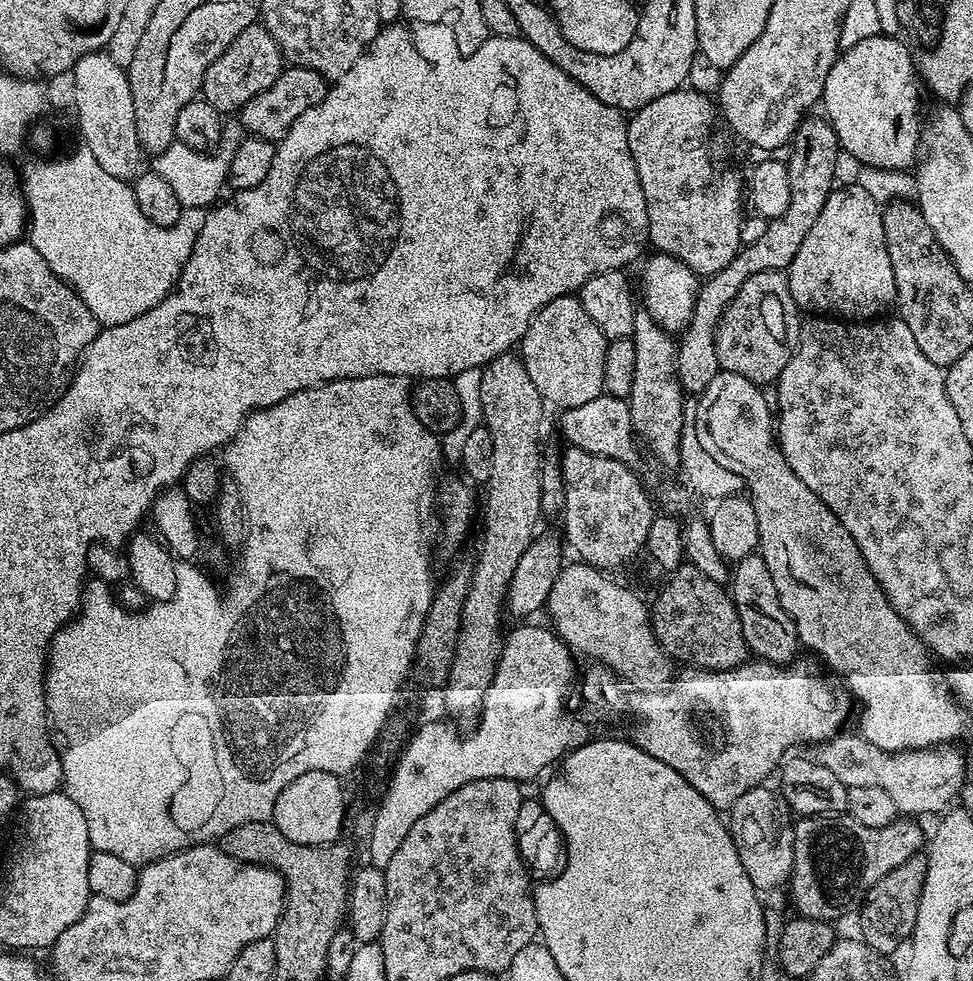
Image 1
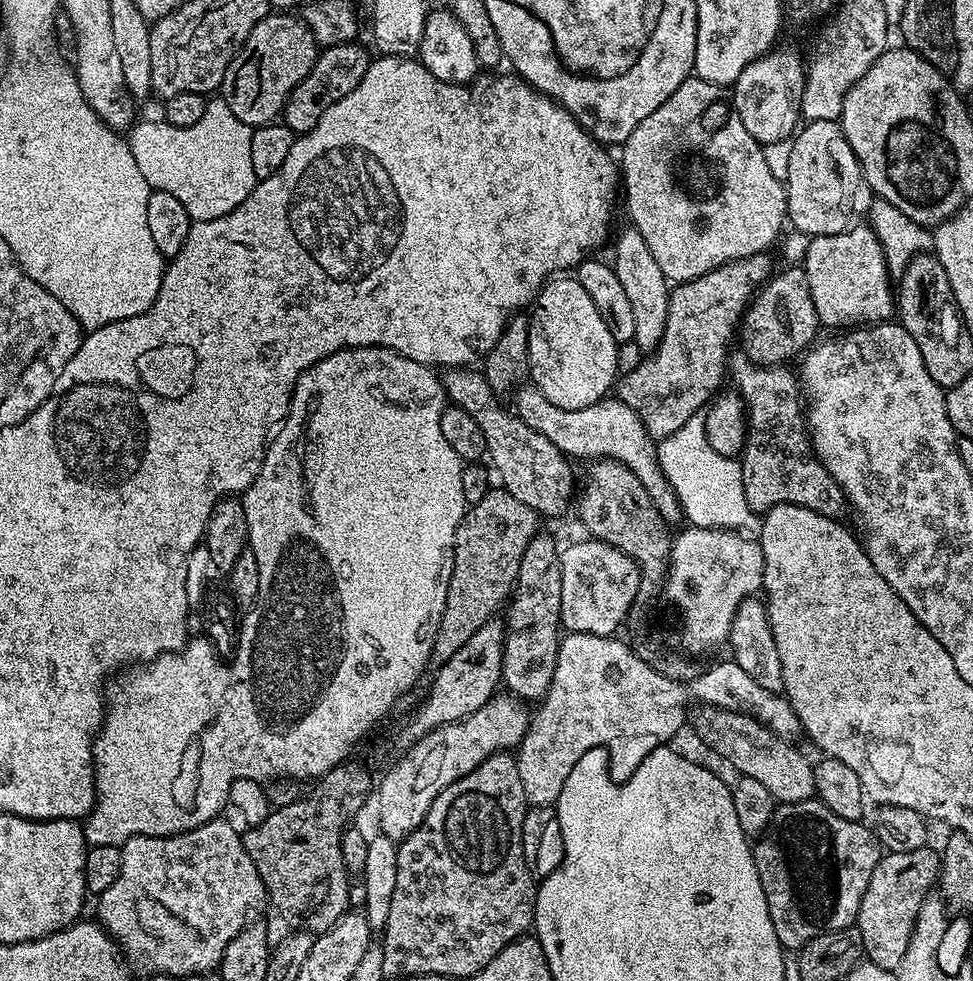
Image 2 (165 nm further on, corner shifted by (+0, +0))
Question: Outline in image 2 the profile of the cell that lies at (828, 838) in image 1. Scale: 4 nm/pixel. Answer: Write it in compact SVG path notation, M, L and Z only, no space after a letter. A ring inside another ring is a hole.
M811 798L793 804L777 803L767 828L755 841L752 857L780 947L799 950L823 932L843 932L845 928L853 927L862 894L866 894L870 874L874 874L874 866L881 855L882 845L869 825L867 828L860 820L838 818L838 814L831 812L819 799Z

